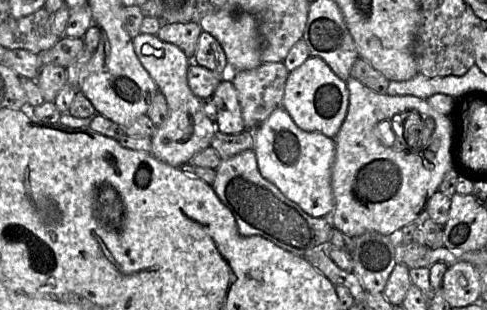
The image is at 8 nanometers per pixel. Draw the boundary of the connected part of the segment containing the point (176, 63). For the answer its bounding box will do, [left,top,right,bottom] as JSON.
[133,33,217,167]

